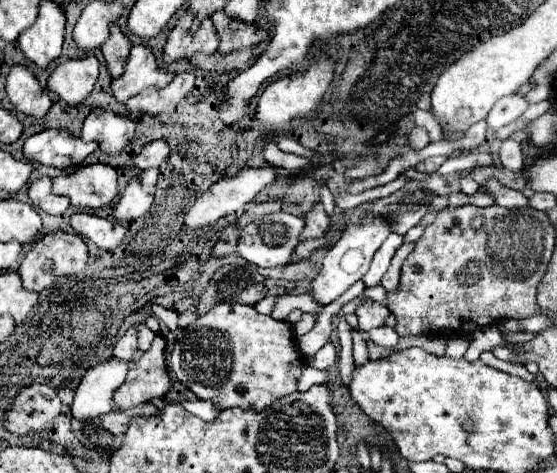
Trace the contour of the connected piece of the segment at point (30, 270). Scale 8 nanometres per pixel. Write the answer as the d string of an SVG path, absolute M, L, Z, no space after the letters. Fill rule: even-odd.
M55 231L55 233L45 235L43 239L35 241L33 249L25 255L25 259L19 267L19 275L21 275L23 287L27 291L41 293L43 289L51 287L59 277L81 273L81 271L87 269L87 265L89 265L89 253L87 253L87 245L85 245L83 237L79 237L75 233Z

